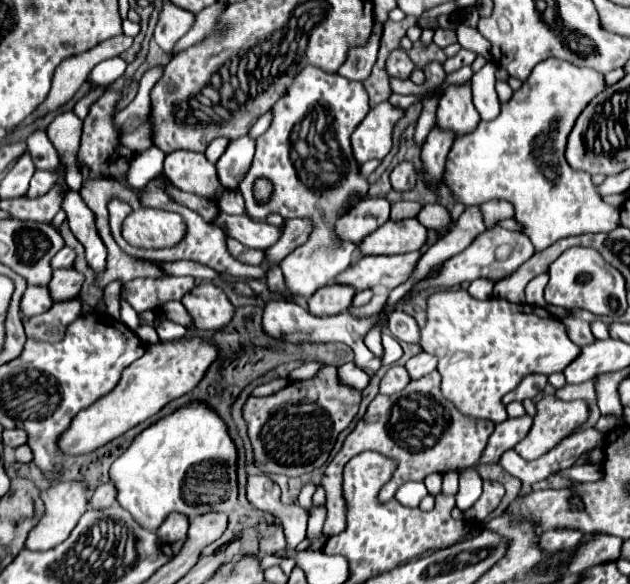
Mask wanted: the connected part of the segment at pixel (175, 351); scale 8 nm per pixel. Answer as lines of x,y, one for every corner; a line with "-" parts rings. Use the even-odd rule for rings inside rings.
204,339
160,341
148,345
146,353
130,363
126,371
122,371
122,379
118,381
118,387
110,391
110,395
102,395
98,403
92,403
86,407
86,411
80,411
72,419
66,435
58,439
58,451
62,451
62,455
86,455
116,439
118,435
124,435
128,429
154,417
172,399
192,391
216,357
218,349

